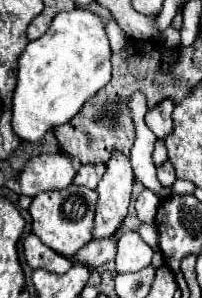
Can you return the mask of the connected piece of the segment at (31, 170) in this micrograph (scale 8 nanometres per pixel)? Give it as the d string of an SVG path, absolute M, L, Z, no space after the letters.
M39 154L33 156L19 172L19 188L25 196L39 192L67 188L73 182L75 168L67 154Z

